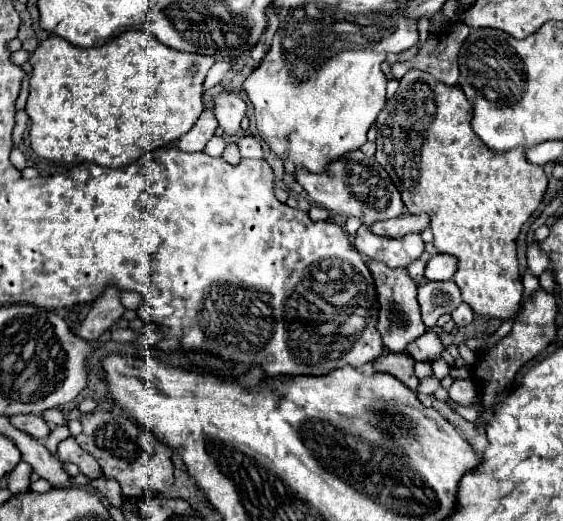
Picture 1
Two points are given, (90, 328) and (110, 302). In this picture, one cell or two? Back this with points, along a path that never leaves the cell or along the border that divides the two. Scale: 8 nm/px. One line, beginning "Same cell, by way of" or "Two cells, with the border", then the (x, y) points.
Same cell, by way of (94, 313)

